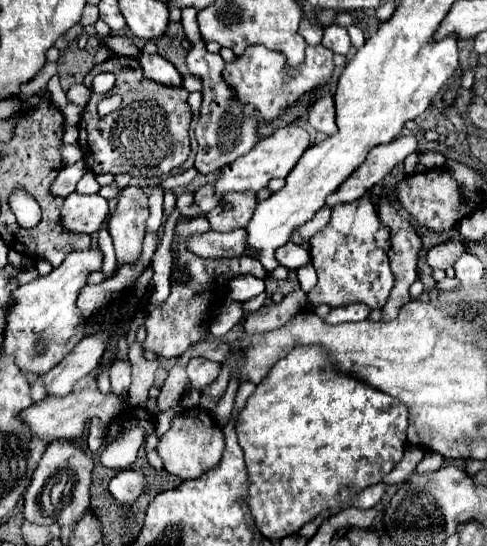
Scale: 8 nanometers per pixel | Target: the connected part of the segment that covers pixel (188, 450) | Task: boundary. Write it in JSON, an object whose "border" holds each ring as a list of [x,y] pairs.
{"border":[[[190,408],[172,418],[170,430],[158,442],[158,454],[164,460],[164,468],[182,480],[198,478],[212,466],[218,466],[224,452],[224,434],[216,426],[214,418],[204,408]]]}

